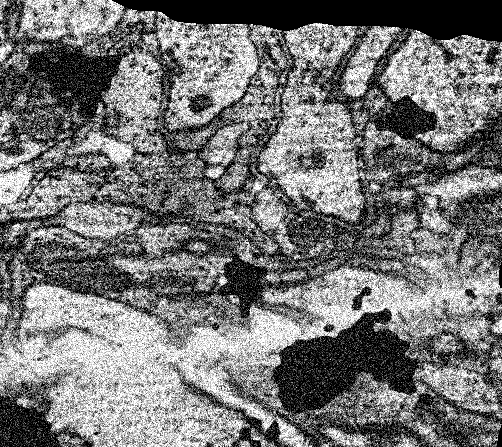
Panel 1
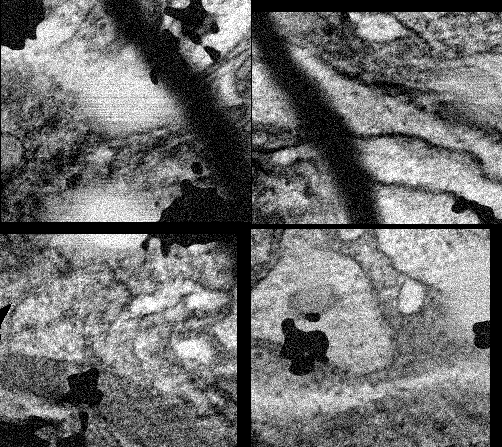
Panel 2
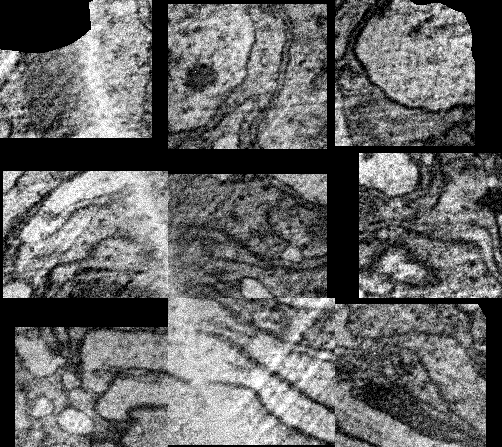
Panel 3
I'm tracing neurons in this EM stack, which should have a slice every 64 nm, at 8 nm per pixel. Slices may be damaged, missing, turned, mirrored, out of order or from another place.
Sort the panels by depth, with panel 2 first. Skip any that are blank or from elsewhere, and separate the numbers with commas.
2, 3, 1

